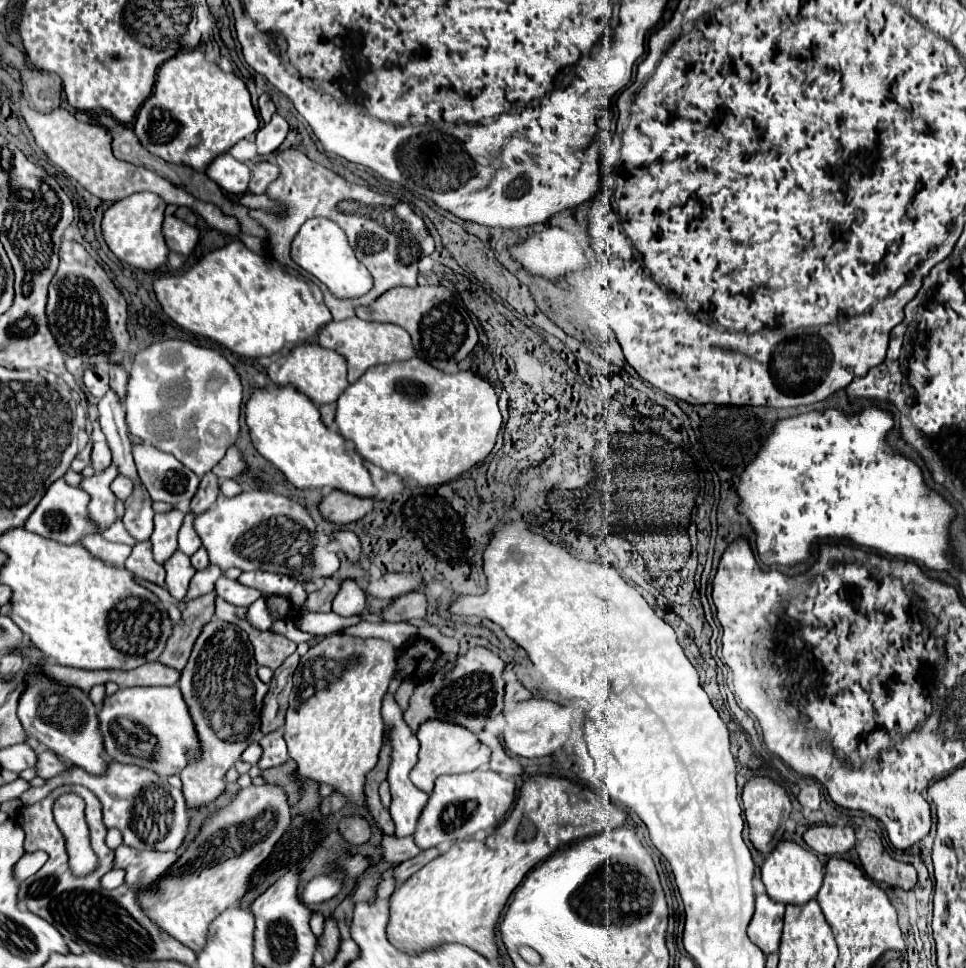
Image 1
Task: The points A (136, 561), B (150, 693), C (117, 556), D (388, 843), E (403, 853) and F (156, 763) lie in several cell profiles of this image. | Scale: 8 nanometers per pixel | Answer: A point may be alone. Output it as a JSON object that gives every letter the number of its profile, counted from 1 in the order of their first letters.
{"A":1,"B":2,"C":3,"D":4,"E":4,"F":2}

